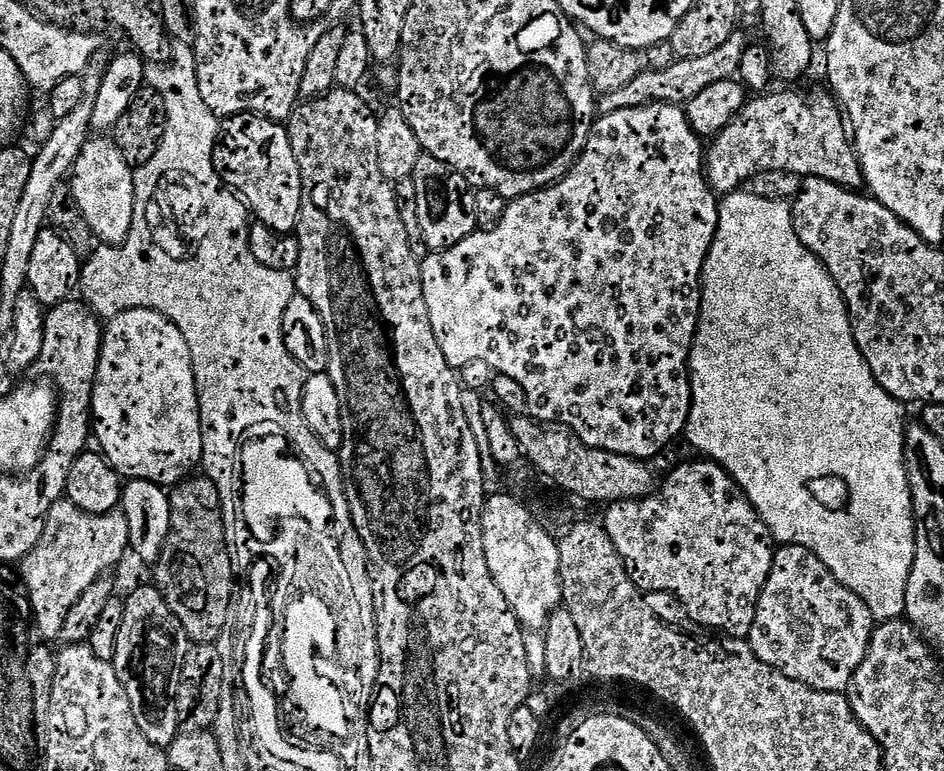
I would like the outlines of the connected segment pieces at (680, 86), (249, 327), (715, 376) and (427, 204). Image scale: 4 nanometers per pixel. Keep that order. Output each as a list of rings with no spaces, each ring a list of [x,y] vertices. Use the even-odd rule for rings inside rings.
[[[737,30],[731,38],[718,50],[713,50],[702,58],[690,58],[689,60],[673,59],[672,64],[665,68],[652,68],[640,72],[638,78],[627,86],[622,86],[619,90],[605,92],[599,97],[598,112],[600,116],[614,114],[618,110],[630,110],[631,108],[641,108],[647,104],[678,104],[687,106],[706,86],[714,86],[714,82],[733,79],[740,71],[742,54],[748,49],[749,37],[743,36],[743,31]]]
[[[192,88],[192,96],[172,96],[172,100],[192,100],[192,104],[172,104],[168,111],[168,130],[165,136],[168,137],[168,144],[161,140],[154,158],[150,162],[139,165],[135,169],[136,177],[136,205],[134,206],[134,222],[130,234],[123,244],[119,246],[100,246],[92,257],[83,261],[80,269],[79,295],[83,297],[89,308],[101,318],[111,318],[120,312],[129,312],[145,308],[161,312],[186,338],[190,346],[190,358],[194,366],[196,375],[196,389],[198,390],[198,402],[204,400],[204,408],[252,408],[248,400],[252,396],[244,396],[244,400],[236,400],[240,392],[248,392],[248,384],[260,392],[264,388],[264,320],[276,328],[276,320],[284,321],[288,315],[288,308],[298,296],[296,281],[293,273],[282,270],[270,270],[270,266],[262,266],[259,255],[254,251],[254,240],[248,237],[248,216],[250,220],[250,209],[243,199],[233,189],[224,183],[224,177],[216,170],[216,146],[222,131],[221,121],[215,112],[206,106],[202,94],[196,96],[196,88]]]
[[[737,190],[730,192],[720,200],[720,226],[718,231],[716,231],[716,237],[712,243],[710,254],[704,263],[704,278],[700,294],[700,326],[696,329],[696,342],[692,345],[692,358],[690,361],[692,410],[688,415],[686,437],[688,436],[689,442],[700,451],[697,453],[699,453],[701,457],[712,460],[715,464],[720,464],[736,479],[737,486],[748,495],[749,502],[755,506],[756,512],[764,520],[764,525],[771,530],[773,541],[779,542],[780,544],[806,546],[828,567],[834,574],[834,578],[838,578],[838,582],[842,582],[851,592],[858,594],[858,598],[862,598],[862,602],[871,610],[873,617],[875,617],[877,621],[899,620],[905,615],[904,603],[906,602],[908,579],[912,573],[914,558],[916,557],[916,511],[912,508],[912,486],[908,480],[908,461],[904,458],[906,423],[904,424],[903,410],[905,411],[905,409],[902,407],[901,401],[895,400],[874,378],[874,374],[870,370],[866,358],[861,354],[860,347],[856,344],[856,339],[852,333],[852,319],[848,317],[848,307],[844,301],[844,296],[838,290],[838,286],[834,282],[832,275],[824,269],[823,262],[821,262],[813,252],[806,250],[806,246],[802,246],[802,242],[794,230],[792,204],[784,200],[771,200],[768,196],[755,196],[754,193],[748,191],[749,190]]]
[[[424,154],[416,167],[415,180],[416,220],[420,223],[420,236],[429,253],[450,250],[477,232],[477,193],[461,172],[455,172],[446,162],[438,162],[438,158]]]

